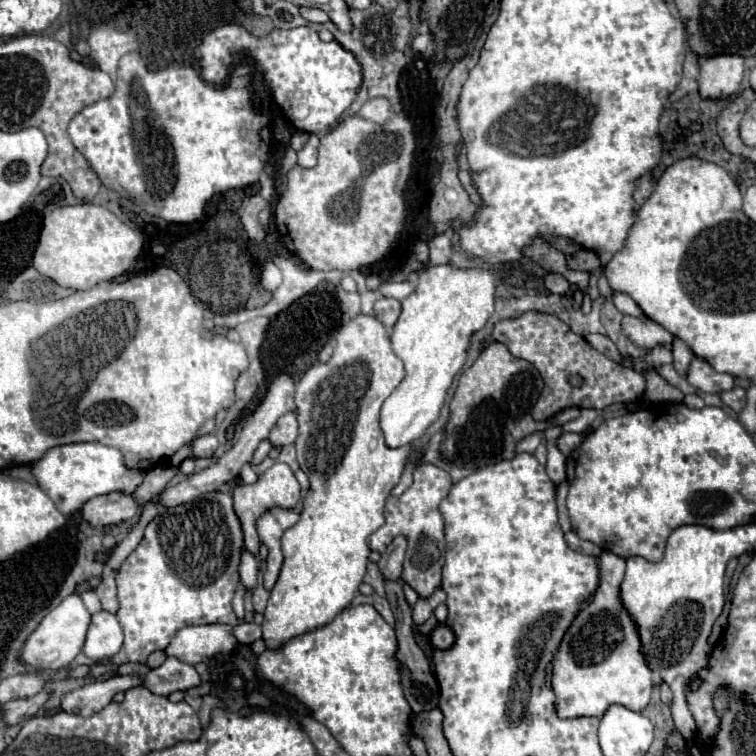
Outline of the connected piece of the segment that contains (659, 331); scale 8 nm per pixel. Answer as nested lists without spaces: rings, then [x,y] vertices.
[[[624,315],[622,319],[622,333],[638,347],[652,349],[656,345],[670,345],[674,341],[674,335],[666,331],[662,325],[658,325],[652,319],[636,319]]]

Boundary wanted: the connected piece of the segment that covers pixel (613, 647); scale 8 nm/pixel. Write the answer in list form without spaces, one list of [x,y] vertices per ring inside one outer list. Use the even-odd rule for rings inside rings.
[[[604,551],[600,555],[600,587],[594,597],[582,605],[576,619],[564,633],[552,661],[552,691],[556,695],[556,713],[560,719],[580,715],[602,717],[608,707],[624,705],[630,711],[642,711],[652,695],[652,671],[640,657],[640,639],[632,619],[620,603],[620,583],[624,579],[626,559]]]

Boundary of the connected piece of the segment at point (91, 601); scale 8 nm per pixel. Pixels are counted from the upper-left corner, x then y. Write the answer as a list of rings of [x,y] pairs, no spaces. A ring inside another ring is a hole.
[[[86,591],[86,593],[82,593],[80,597],[82,597],[82,601],[84,601],[84,605],[86,605],[86,609],[88,609],[90,613],[96,613],[96,611],[102,609],[102,607],[100,607],[100,599],[98,599],[98,595],[96,595],[94,591]]]

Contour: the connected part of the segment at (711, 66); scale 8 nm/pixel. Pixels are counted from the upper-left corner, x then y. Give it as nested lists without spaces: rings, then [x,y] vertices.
[[[736,55],[708,57],[700,63],[698,91],[704,99],[728,99],[738,93],[744,75],[744,59]]]

